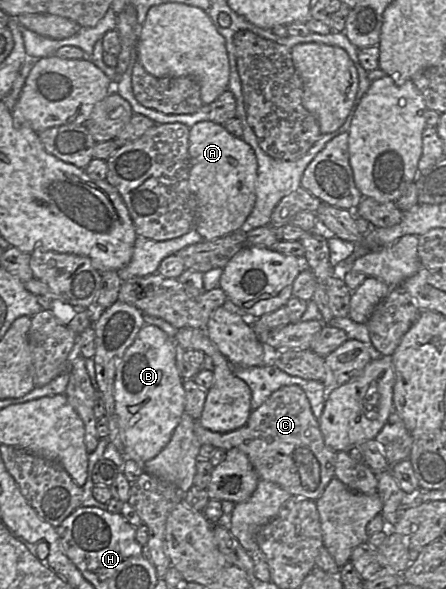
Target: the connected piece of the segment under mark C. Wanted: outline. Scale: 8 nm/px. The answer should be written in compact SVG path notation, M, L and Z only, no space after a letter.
M297 385L281 387L257 409L239 429L218 433L194 424L194 433L202 445L225 451L238 448L249 458L260 480L270 481L293 496L316 501L335 477L336 452L324 442L319 422L314 417L305 392Z

